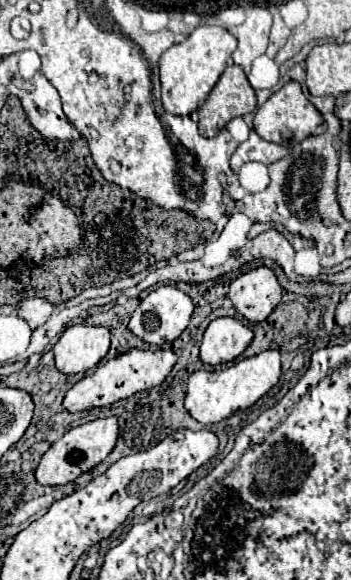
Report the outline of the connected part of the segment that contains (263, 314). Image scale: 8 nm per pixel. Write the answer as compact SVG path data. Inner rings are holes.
M258 266L238 276L230 284L228 296L238 314L250 322L262 322L280 302L282 286L270 268Z

